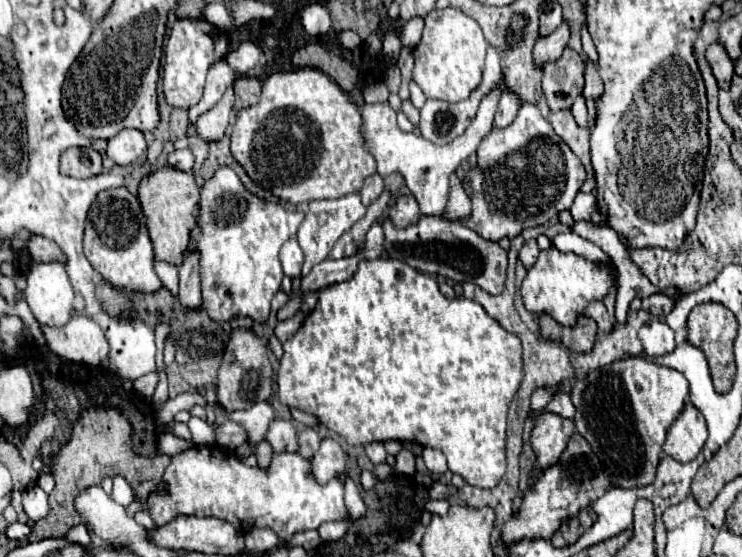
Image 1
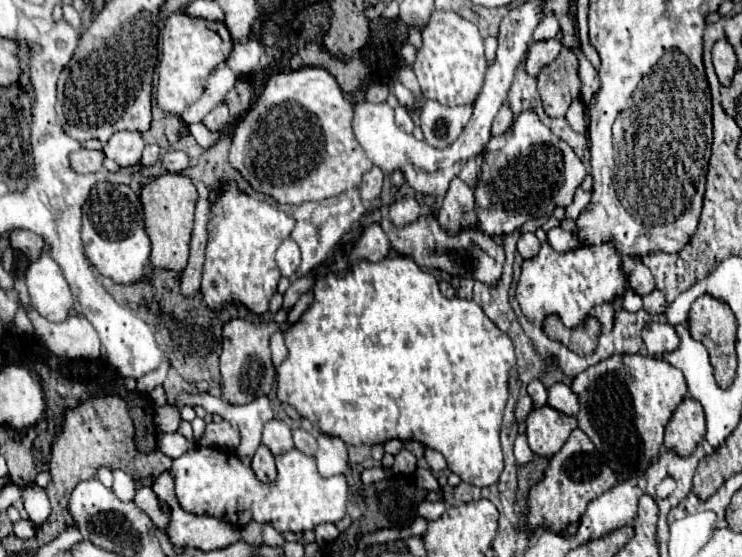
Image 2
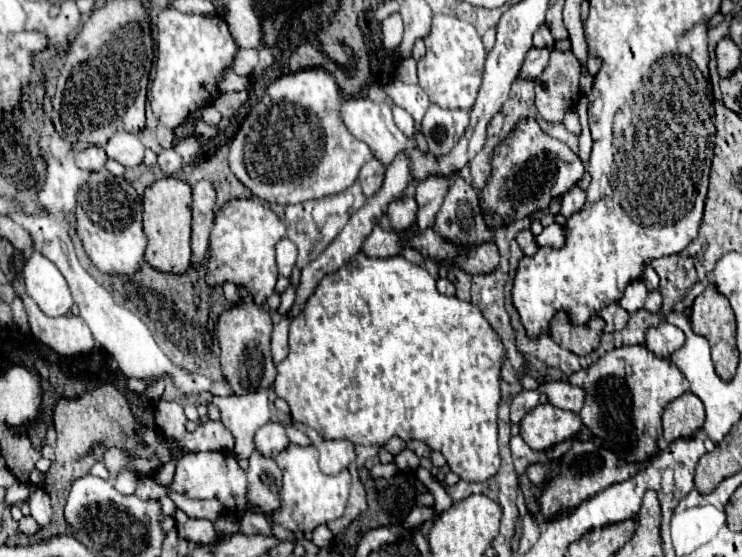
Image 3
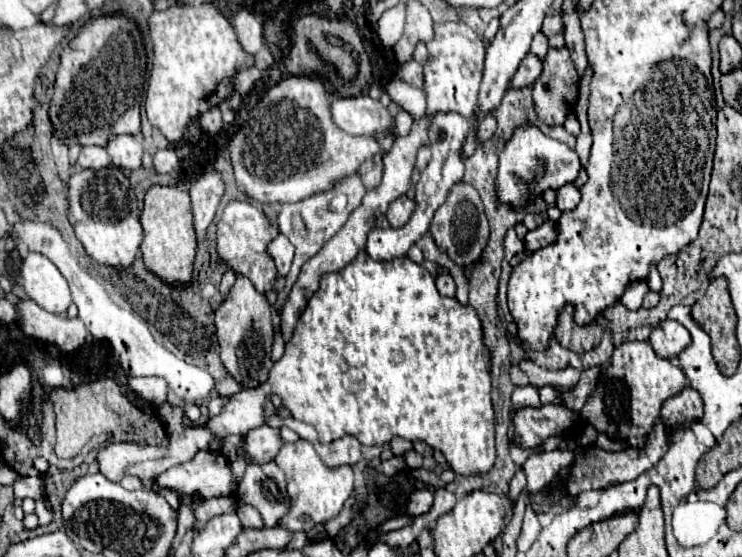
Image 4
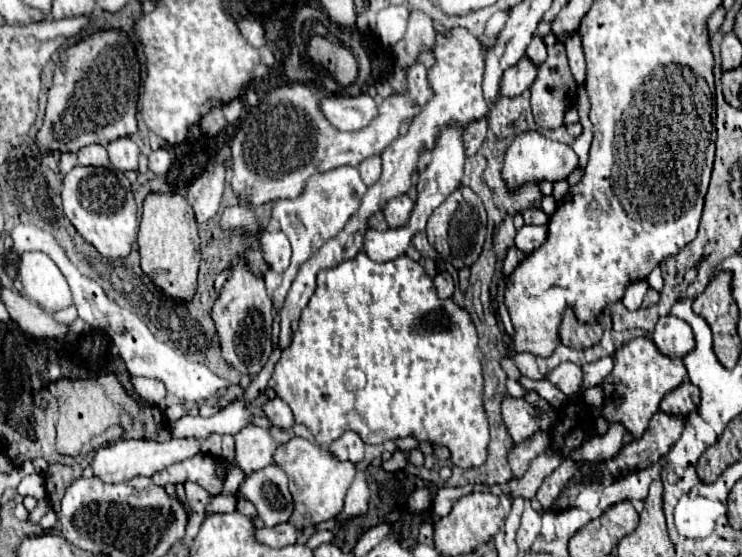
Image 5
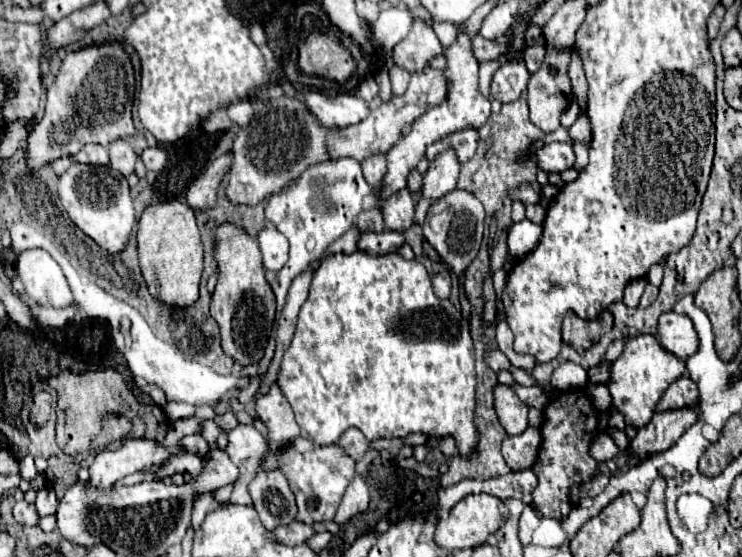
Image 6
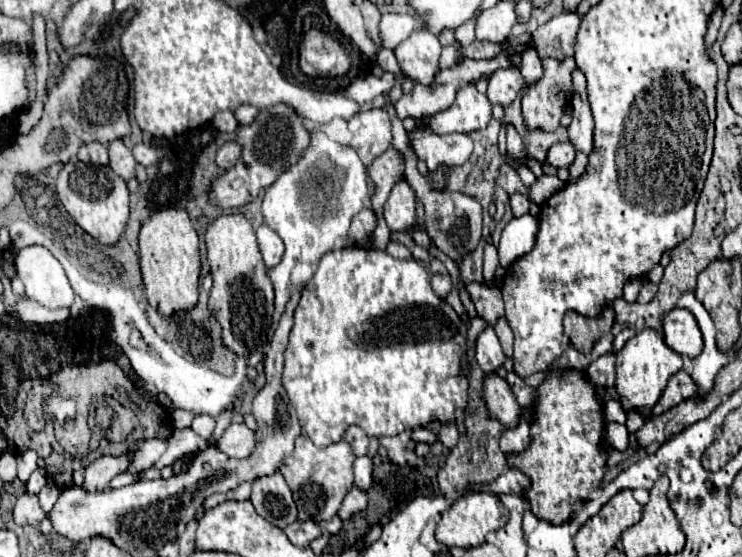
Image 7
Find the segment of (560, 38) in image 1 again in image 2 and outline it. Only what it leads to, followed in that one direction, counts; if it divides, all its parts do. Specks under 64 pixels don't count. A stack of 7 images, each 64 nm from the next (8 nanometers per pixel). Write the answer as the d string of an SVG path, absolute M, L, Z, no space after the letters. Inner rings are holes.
M558 34L558 36L552 38L552 40L534 42L534 44L530 46L530 50L528 50L528 54L526 54L526 72L528 72L530 76L538 76L538 72L558 56L558 52L560 52L560 48L562 48L560 38L562 38L562 34Z

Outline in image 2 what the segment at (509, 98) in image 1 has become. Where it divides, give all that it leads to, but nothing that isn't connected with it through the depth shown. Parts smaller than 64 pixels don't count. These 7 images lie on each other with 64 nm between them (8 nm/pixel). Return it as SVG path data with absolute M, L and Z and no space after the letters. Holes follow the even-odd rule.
M504 104L504 106L500 108L500 112L496 114L496 118L494 118L494 124L492 124L492 136L504 134L510 126L512 126L512 110Z

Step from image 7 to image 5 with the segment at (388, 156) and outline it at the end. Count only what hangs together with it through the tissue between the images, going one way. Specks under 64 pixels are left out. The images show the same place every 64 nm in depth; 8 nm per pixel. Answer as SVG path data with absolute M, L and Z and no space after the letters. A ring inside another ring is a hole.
M370 156L370 158L366 158L366 160L358 166L358 170L360 170L360 176L362 176L362 180L364 180L366 186L376 184L378 178L380 178L380 172L382 172L382 160L380 160L380 156Z

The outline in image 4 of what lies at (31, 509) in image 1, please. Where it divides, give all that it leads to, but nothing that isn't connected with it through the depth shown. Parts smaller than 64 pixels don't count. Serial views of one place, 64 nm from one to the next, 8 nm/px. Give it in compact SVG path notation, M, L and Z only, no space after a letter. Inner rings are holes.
M46 498L36 500L36 510L34 510L34 512L36 512L38 518L40 518L40 526L46 526L46 524L52 522L52 508L50 508L50 504L48 504Z

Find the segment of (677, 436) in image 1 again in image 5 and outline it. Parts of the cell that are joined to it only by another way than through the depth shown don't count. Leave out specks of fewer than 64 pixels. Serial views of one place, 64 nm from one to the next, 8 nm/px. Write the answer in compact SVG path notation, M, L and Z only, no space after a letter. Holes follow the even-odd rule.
M682 382L660 402L660 410L666 414L682 414L688 416L700 404L700 390L692 382Z

